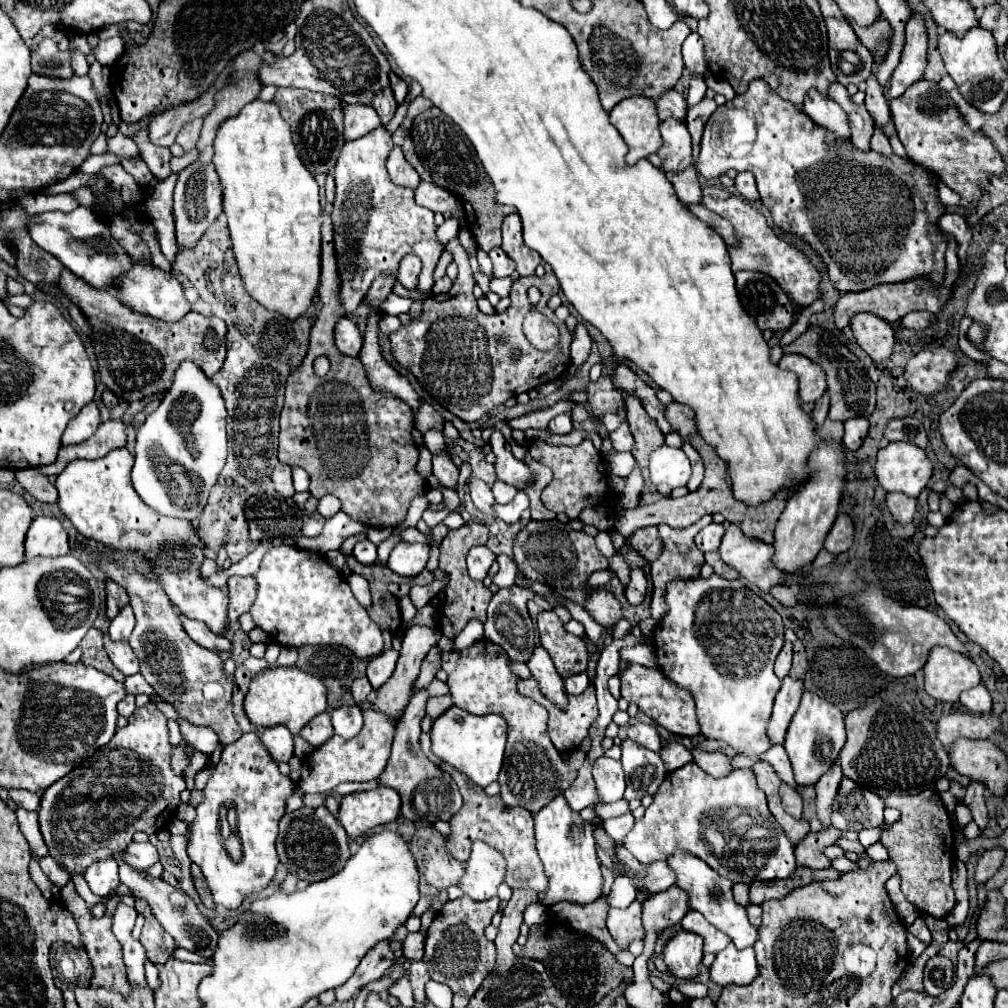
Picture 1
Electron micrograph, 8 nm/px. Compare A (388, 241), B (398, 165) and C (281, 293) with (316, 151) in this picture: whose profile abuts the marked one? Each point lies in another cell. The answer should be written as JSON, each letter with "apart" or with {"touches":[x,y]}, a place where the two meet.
{"A":{"touches":[338,156]},"B":"apart","C":{"touches":[291,138]}}

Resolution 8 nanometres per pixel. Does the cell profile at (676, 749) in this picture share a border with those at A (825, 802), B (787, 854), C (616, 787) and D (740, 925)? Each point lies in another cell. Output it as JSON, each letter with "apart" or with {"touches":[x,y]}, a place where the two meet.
{"A":"apart","B":{"touches":[680,766]},"C":"apart","D":"apart"}

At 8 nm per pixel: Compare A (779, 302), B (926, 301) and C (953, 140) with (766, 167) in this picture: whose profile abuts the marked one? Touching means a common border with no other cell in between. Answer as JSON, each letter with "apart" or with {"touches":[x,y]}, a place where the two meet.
{"A":"apart","B":{"touches":[911,279]},"C":{"touches":[924,167]}}

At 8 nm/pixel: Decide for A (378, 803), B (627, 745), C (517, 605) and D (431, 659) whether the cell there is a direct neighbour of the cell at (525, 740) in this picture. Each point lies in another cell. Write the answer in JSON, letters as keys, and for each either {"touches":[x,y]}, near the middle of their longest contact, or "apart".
{"A":"apart","B":"apart","C":{"touches":[499,646]},"D":{"touches":[441,660]}}

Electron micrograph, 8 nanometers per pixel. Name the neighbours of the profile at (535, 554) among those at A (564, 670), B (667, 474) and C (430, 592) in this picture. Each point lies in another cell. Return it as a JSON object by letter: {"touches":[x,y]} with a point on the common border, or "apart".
{"A":"apart","B":"apart","C":"apart"}

